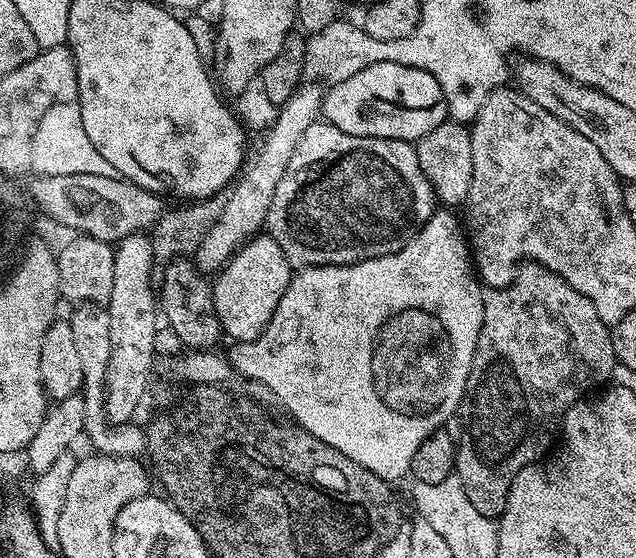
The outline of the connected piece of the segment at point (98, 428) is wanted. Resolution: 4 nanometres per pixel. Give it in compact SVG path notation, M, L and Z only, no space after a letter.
M81 305L71 315L69 324L71 334L75 337L75 345L79 356L79 369L83 369L83 381L79 394L86 406L84 434L94 443L96 450L102 455L118 455L128 459L140 456L145 451L145 433L139 426L114 425L105 415L105 374L107 361L111 357L111 321L109 312L101 305Z

